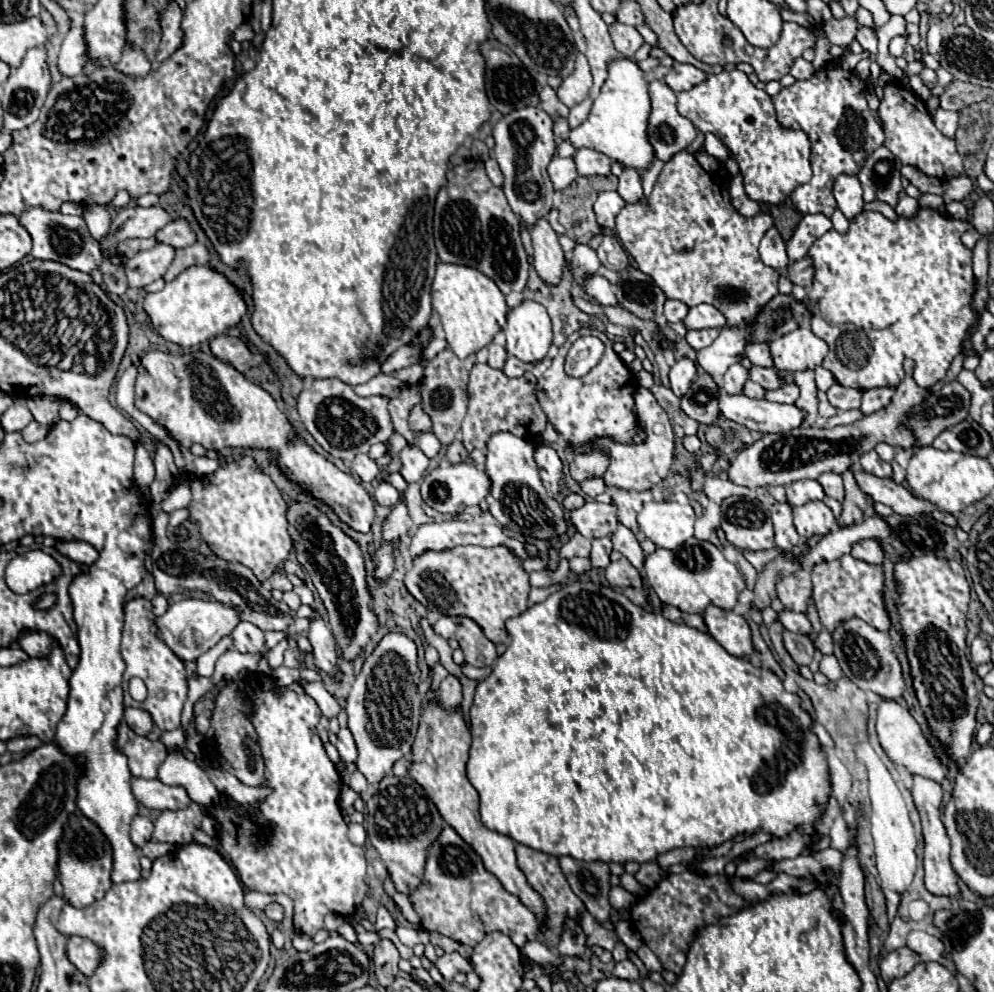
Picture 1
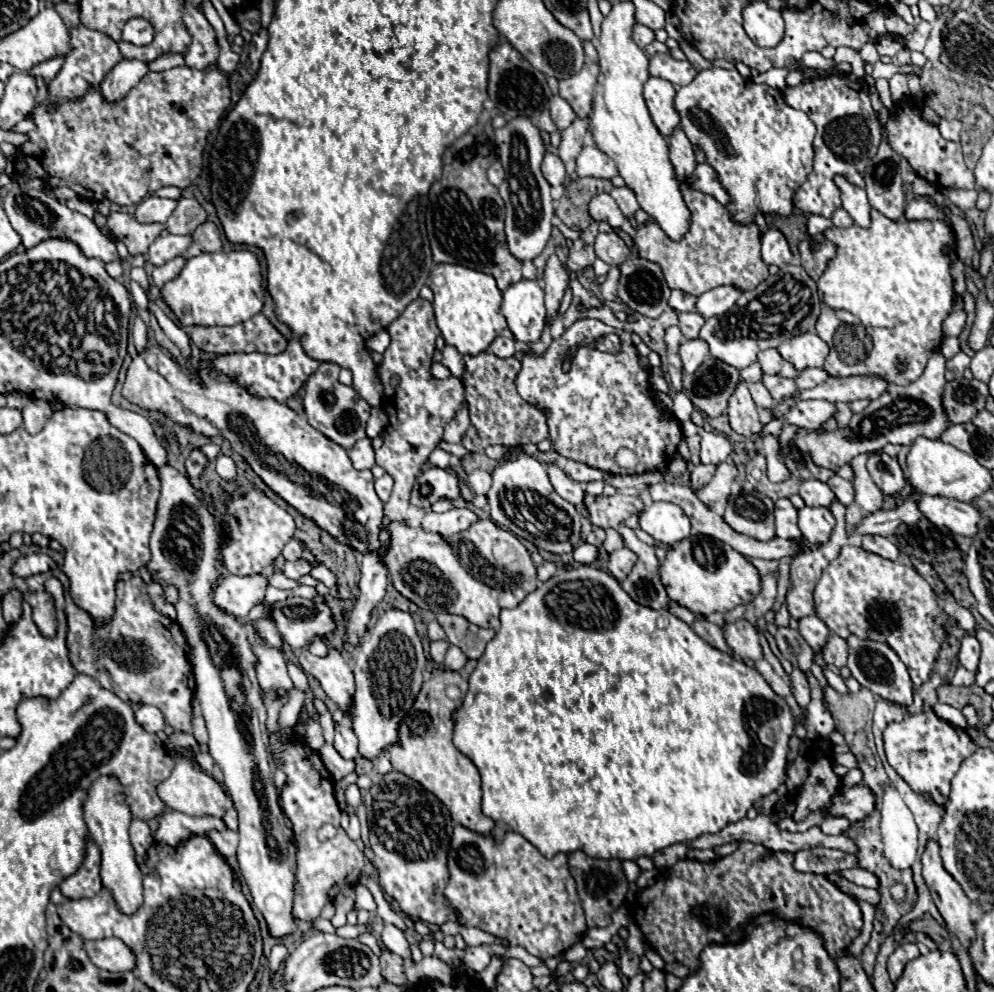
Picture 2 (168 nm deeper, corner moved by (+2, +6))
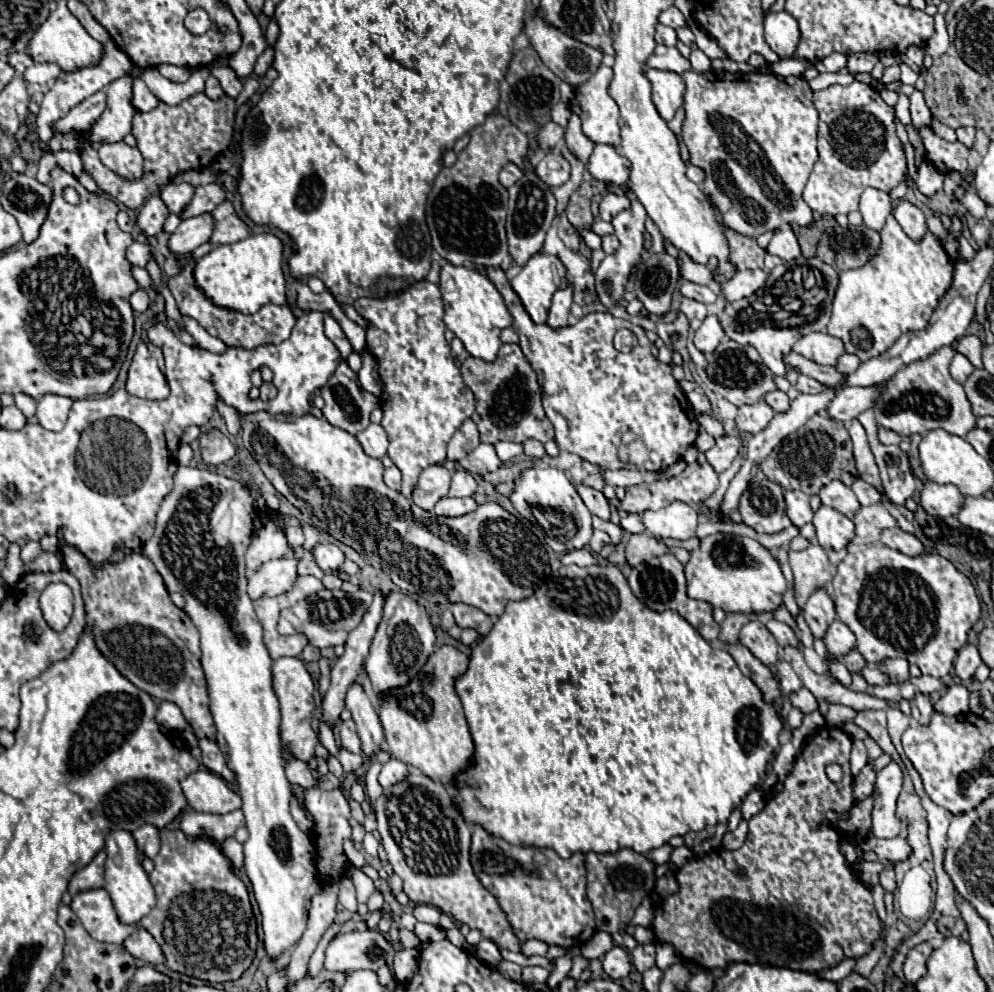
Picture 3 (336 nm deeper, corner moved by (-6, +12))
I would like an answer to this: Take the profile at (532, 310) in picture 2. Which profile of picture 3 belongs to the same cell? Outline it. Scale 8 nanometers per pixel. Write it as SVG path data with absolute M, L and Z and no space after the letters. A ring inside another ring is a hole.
M536 253L510 281L534 323L546 323L552 295L568 285L566 267L556 255Z

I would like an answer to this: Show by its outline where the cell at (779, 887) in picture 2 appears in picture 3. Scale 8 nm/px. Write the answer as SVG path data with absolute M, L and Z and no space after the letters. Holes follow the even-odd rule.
M828 725L822 727L806 741L802 753L794 759L792 771L786 775L782 789L768 795L764 809L750 819L748 839L740 849L729 851L720 848L704 857L690 859L678 869L676 877L680 883L680 891L662 901L662 907L656 909L656 917L652 921L652 931L658 941L672 943L682 959L704 969L726 969L730 963L762 963L772 967L786 967L792 971L798 969L804 973L816 973L820 969L836 967L844 959L844 955L860 959L862 955L870 953L872 945L882 935L882 921L874 909L872 891L852 873L844 853L840 851L840 829L836 829L826 819L826 811L834 811L842 821L846 821L854 805L850 747L852 739L842 729ZM832 763L840 765L844 771L840 783L832 783L826 775L826 767ZM804 849L812 849L816 861L802 863L800 857ZM740 867L746 869L744 879L736 875Z

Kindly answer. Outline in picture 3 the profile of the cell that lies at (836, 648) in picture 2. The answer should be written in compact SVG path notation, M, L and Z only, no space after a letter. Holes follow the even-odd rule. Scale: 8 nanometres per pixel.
M854 649L852 653L848 653L846 657L842 657L842 663L846 665L846 669L850 671L850 673L860 673L864 667L866 667L866 661L864 661L864 657Z

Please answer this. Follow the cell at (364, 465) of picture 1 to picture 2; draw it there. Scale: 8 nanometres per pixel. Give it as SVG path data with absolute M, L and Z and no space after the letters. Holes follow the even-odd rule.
M360 439L360 443L356 443L356 447L352 447L348 451L348 457L352 461L352 465L356 469L372 469L374 467L374 449L372 449L372 441Z

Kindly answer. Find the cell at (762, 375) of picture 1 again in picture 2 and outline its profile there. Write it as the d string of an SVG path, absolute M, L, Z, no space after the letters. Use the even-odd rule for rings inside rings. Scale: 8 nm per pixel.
M764 373L762 375L762 383L764 383L764 387L770 391L770 395L774 399L782 399L784 395L794 395L796 393L794 379L788 379L788 377L782 377L782 375Z

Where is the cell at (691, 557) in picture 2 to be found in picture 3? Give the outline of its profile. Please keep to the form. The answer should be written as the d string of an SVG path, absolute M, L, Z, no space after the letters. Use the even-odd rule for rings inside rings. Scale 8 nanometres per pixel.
M714 533L702 539L700 547L690 553L690 561L684 567L686 581L688 581L688 597L702 599L710 603L712 607L722 609L724 613L772 613L782 605L782 595L788 589L788 581L780 569L778 559L772 557L772 553L762 547L758 541L750 537L730 535L730 533Z

